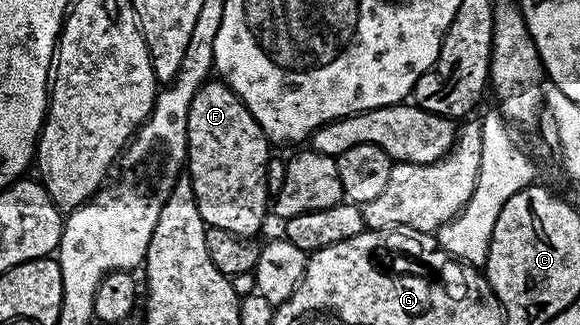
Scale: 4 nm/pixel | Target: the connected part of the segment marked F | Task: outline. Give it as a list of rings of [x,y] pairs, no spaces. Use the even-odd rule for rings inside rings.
[[[219,78],[205,80],[204,84],[198,90],[198,94],[194,94],[194,102],[190,102],[190,106],[188,107],[188,155],[186,157],[186,172],[192,179],[194,198],[197,200],[198,211],[207,224],[207,227],[230,230],[235,236],[241,238],[252,238],[257,235],[255,232],[264,224],[264,215],[269,215],[270,212],[270,193],[266,186],[266,166],[270,159],[268,147],[270,147],[268,137],[264,135],[264,131],[260,129],[258,122],[250,114],[250,110],[240,101],[238,94],[234,94],[234,90],[229,88]]]

